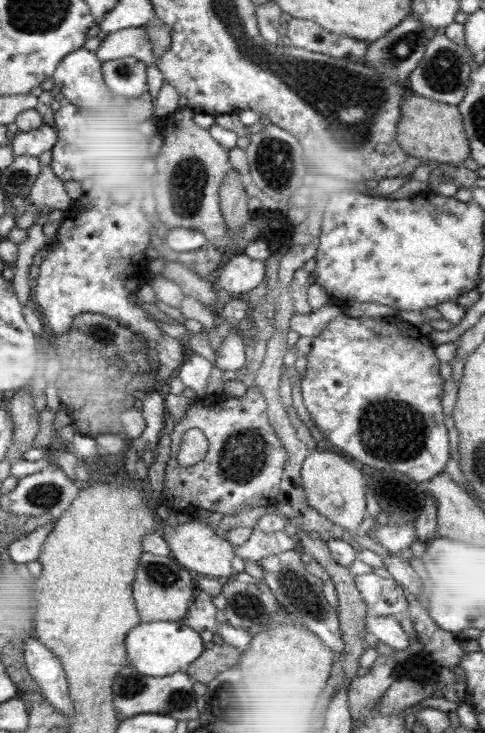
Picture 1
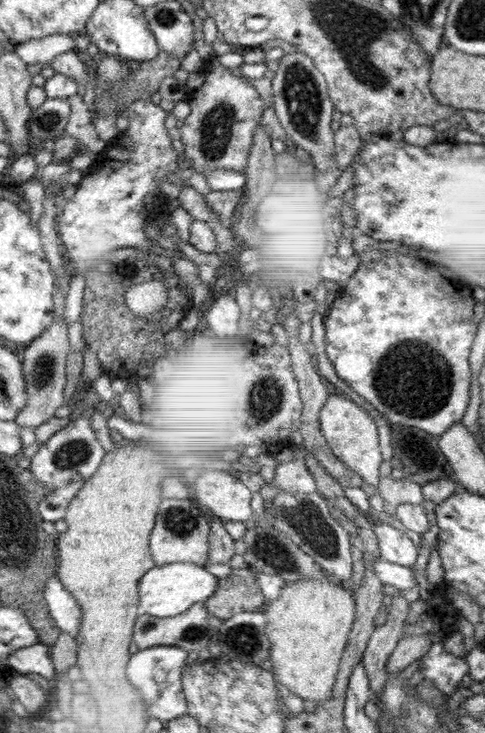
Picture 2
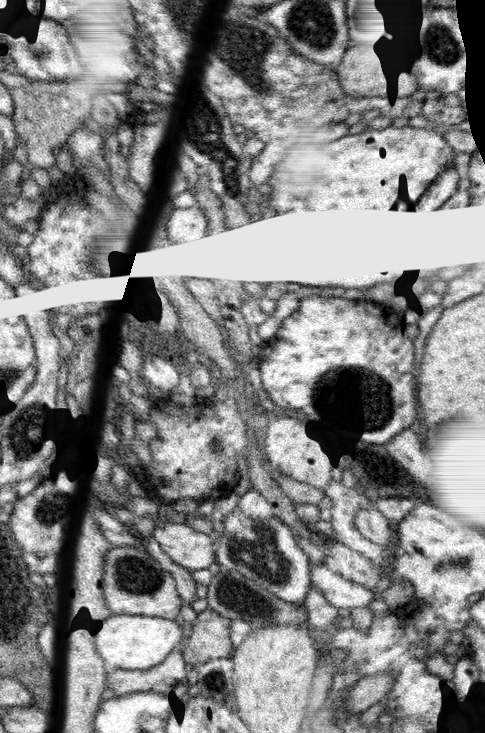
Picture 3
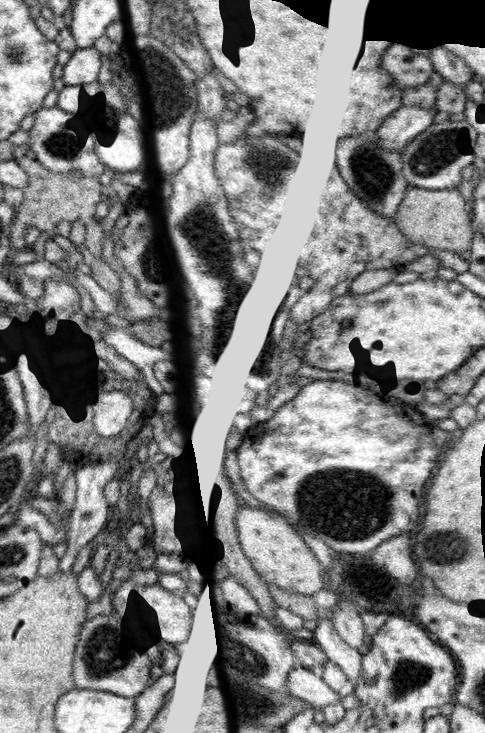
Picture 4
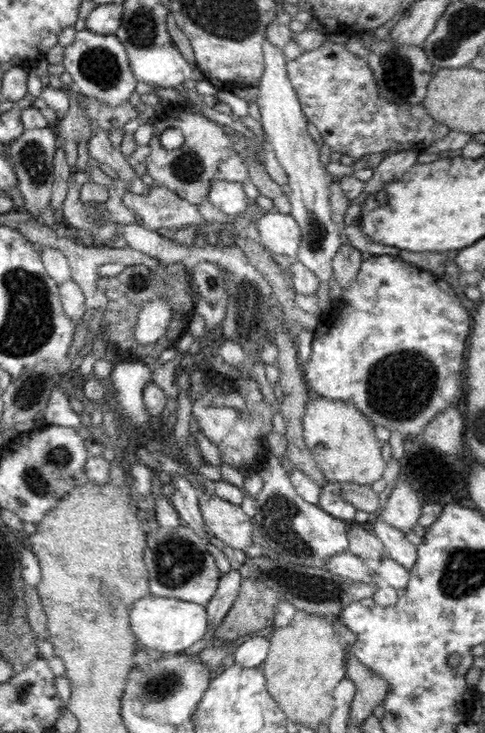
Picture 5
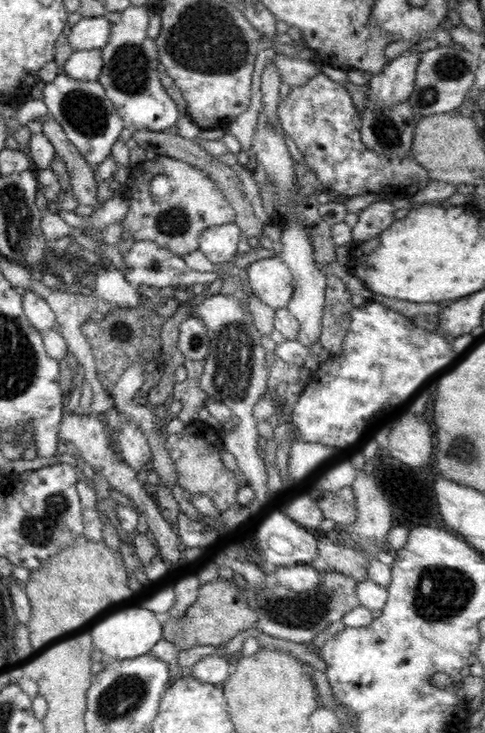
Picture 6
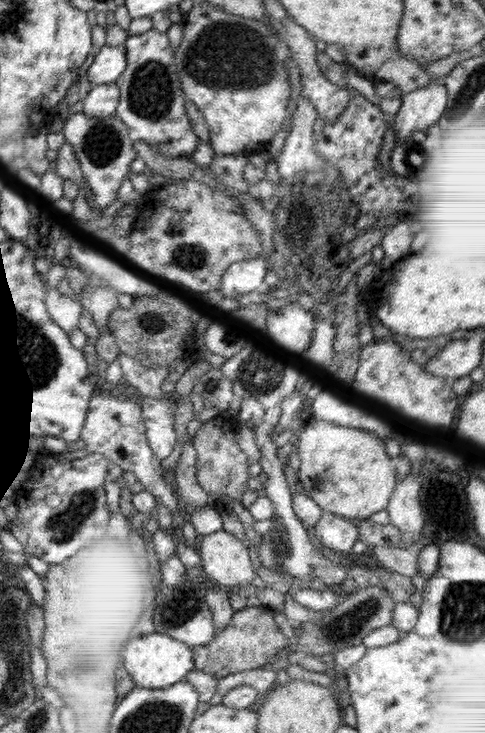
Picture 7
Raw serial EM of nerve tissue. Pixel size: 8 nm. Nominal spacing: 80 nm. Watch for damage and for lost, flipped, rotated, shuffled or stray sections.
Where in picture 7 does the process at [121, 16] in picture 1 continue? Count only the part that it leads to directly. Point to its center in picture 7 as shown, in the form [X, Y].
[109, 65]

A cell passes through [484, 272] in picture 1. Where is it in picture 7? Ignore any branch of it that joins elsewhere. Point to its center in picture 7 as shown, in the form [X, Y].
[455, 360]

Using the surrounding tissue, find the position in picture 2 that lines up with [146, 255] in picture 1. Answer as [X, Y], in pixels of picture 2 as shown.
[177, 194]

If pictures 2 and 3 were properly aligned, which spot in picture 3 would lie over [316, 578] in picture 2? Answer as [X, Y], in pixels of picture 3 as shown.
[275, 615]

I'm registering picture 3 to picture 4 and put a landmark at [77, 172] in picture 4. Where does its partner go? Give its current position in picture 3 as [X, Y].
[59, 85]

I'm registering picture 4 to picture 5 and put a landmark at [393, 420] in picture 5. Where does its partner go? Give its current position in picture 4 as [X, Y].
[332, 533]

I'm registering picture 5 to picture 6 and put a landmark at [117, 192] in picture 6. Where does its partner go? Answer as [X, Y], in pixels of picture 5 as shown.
[131, 146]

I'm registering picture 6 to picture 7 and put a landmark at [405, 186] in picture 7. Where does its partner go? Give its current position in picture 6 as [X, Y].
[375, 166]

